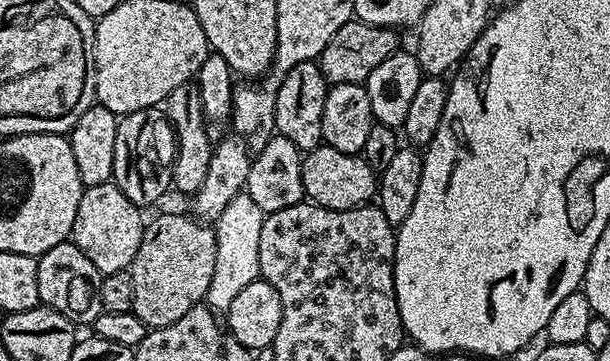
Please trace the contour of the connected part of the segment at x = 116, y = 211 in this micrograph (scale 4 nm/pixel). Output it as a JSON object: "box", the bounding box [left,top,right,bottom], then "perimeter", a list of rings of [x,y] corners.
{"box":[71,181,146,276],"perimeter":[[[110,181],[103,185],[86,187],[81,192],[79,213],[75,213],[75,225],[71,242],[95,265],[102,276],[120,271],[128,271],[135,253],[145,235],[146,220],[141,219],[142,208],[136,207],[127,197],[123,197],[116,183]]]}

